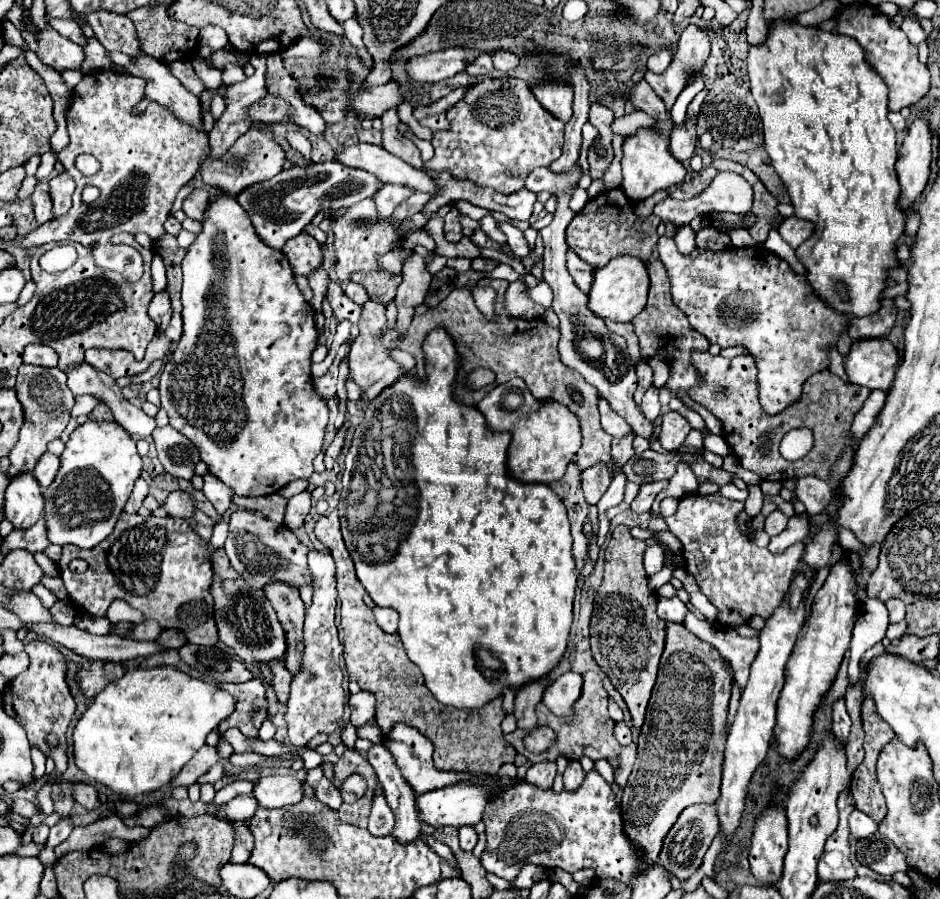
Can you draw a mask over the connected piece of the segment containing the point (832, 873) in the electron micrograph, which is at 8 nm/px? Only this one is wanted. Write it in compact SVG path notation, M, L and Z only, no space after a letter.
M849 790L839 794L839 826L825 844L825 852L819 860L819 880L851 880L855 878L855 868L851 864L849 850L849 824L847 818L853 812L853 796Z

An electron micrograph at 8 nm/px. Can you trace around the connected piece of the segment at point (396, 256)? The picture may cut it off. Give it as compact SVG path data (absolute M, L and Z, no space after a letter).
M393 250L393 252L387 252L387 254L377 256L377 264L383 270L389 270L393 274L399 274L401 272L401 258L407 256L407 254L409 254L407 250Z

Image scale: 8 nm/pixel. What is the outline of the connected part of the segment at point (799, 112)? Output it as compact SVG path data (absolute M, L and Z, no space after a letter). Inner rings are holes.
M777 18L769 24L769 34L763 44L751 44L749 46L749 58L747 58L747 72L751 80L751 94L759 106L759 116L763 120L763 130L765 130L765 150L771 158L771 164L775 172L781 176L781 180L787 186L791 204L795 208L795 216L803 220L811 220L815 224L815 232L809 240L805 240L797 250L795 256L799 262L807 268L807 280L813 286L815 294L831 304L835 310L849 314L849 316L869 316L879 310L879 300L881 300L881 290L885 288L885 268L899 266L899 260L895 258L895 240L903 234L905 230L905 214L897 208L897 198L899 198L899 182L895 174L895 160L897 160L897 140L895 140L895 128L887 120L889 108L887 108L887 84L881 80L879 72L873 72L873 66L865 60L865 50L849 36L843 34L819 34L815 26L801 26L795 18ZM837 280L843 280L849 288L849 302L841 302L837 294L833 292L833 284Z

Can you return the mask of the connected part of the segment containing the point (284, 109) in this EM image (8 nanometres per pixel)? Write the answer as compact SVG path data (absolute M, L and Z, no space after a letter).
M269 54L267 56L267 86L269 86L269 94L261 100L263 104L255 106L251 112L251 118L255 124L263 122L263 124L275 124L275 122L287 122L287 116L293 118L293 122L313 134L323 134L325 130L325 122L321 118L321 114L315 108L309 108L309 104L305 104L305 100L301 100L299 92L297 92L297 84L293 80L293 76L289 74L289 70L283 66L283 60L279 54Z

